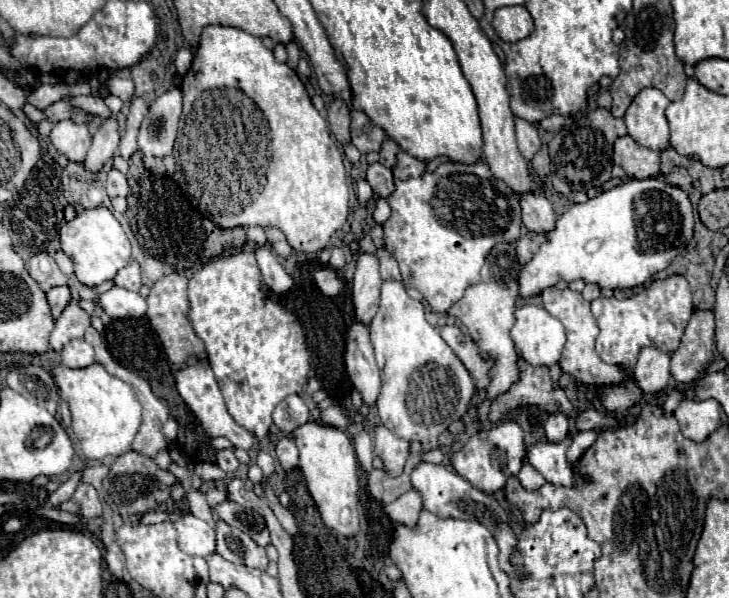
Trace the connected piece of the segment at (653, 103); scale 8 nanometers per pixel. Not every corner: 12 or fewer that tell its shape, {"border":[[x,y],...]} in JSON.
{"border":[[649,87],[625,113],[629,135],[649,149],[669,145],[669,99]]}

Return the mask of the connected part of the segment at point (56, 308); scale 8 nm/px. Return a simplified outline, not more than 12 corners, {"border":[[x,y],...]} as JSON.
{"border":[[67,285],[47,293],[53,319],[63,313],[71,291]]}

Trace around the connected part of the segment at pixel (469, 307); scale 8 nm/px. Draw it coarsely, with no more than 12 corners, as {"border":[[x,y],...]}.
{"border":[[497,243],[457,317],[481,355],[495,359],[477,423],[519,379],[509,337],[517,301],[515,247]]}

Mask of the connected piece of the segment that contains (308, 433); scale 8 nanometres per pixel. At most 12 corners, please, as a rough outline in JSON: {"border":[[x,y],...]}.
{"border":[[295,431],[323,523],[359,531],[357,455],[345,431]]}

